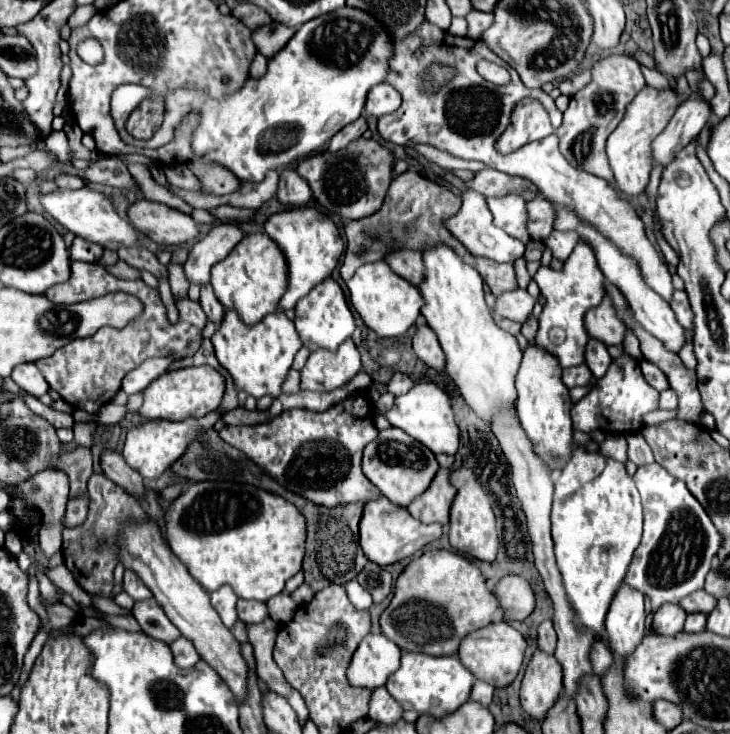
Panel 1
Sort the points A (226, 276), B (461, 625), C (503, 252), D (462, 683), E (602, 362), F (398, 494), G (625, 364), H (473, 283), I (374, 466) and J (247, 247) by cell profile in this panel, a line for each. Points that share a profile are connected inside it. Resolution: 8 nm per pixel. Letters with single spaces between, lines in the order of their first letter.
A J
B
C
D
E
F I
G
H

